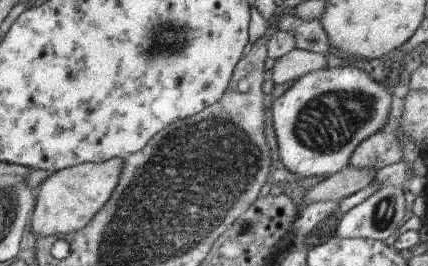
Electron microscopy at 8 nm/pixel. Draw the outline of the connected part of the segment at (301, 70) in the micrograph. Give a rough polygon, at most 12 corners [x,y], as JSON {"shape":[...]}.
{"shape":[[292,49],[273,60],[273,84],[327,67],[324,55]]}

